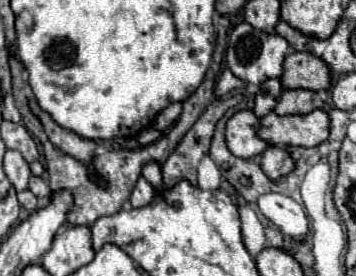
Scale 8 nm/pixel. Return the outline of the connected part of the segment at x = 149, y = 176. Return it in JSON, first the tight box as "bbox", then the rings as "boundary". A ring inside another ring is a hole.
{"bbox":[142,162,164,192],"boundary":[[[158,162],[146,164],[144,170],[142,170],[142,176],[152,184],[152,188],[154,188],[156,192],[162,192],[162,190],[164,190],[164,188],[162,188],[162,174],[160,174],[160,168],[158,168]]]}

